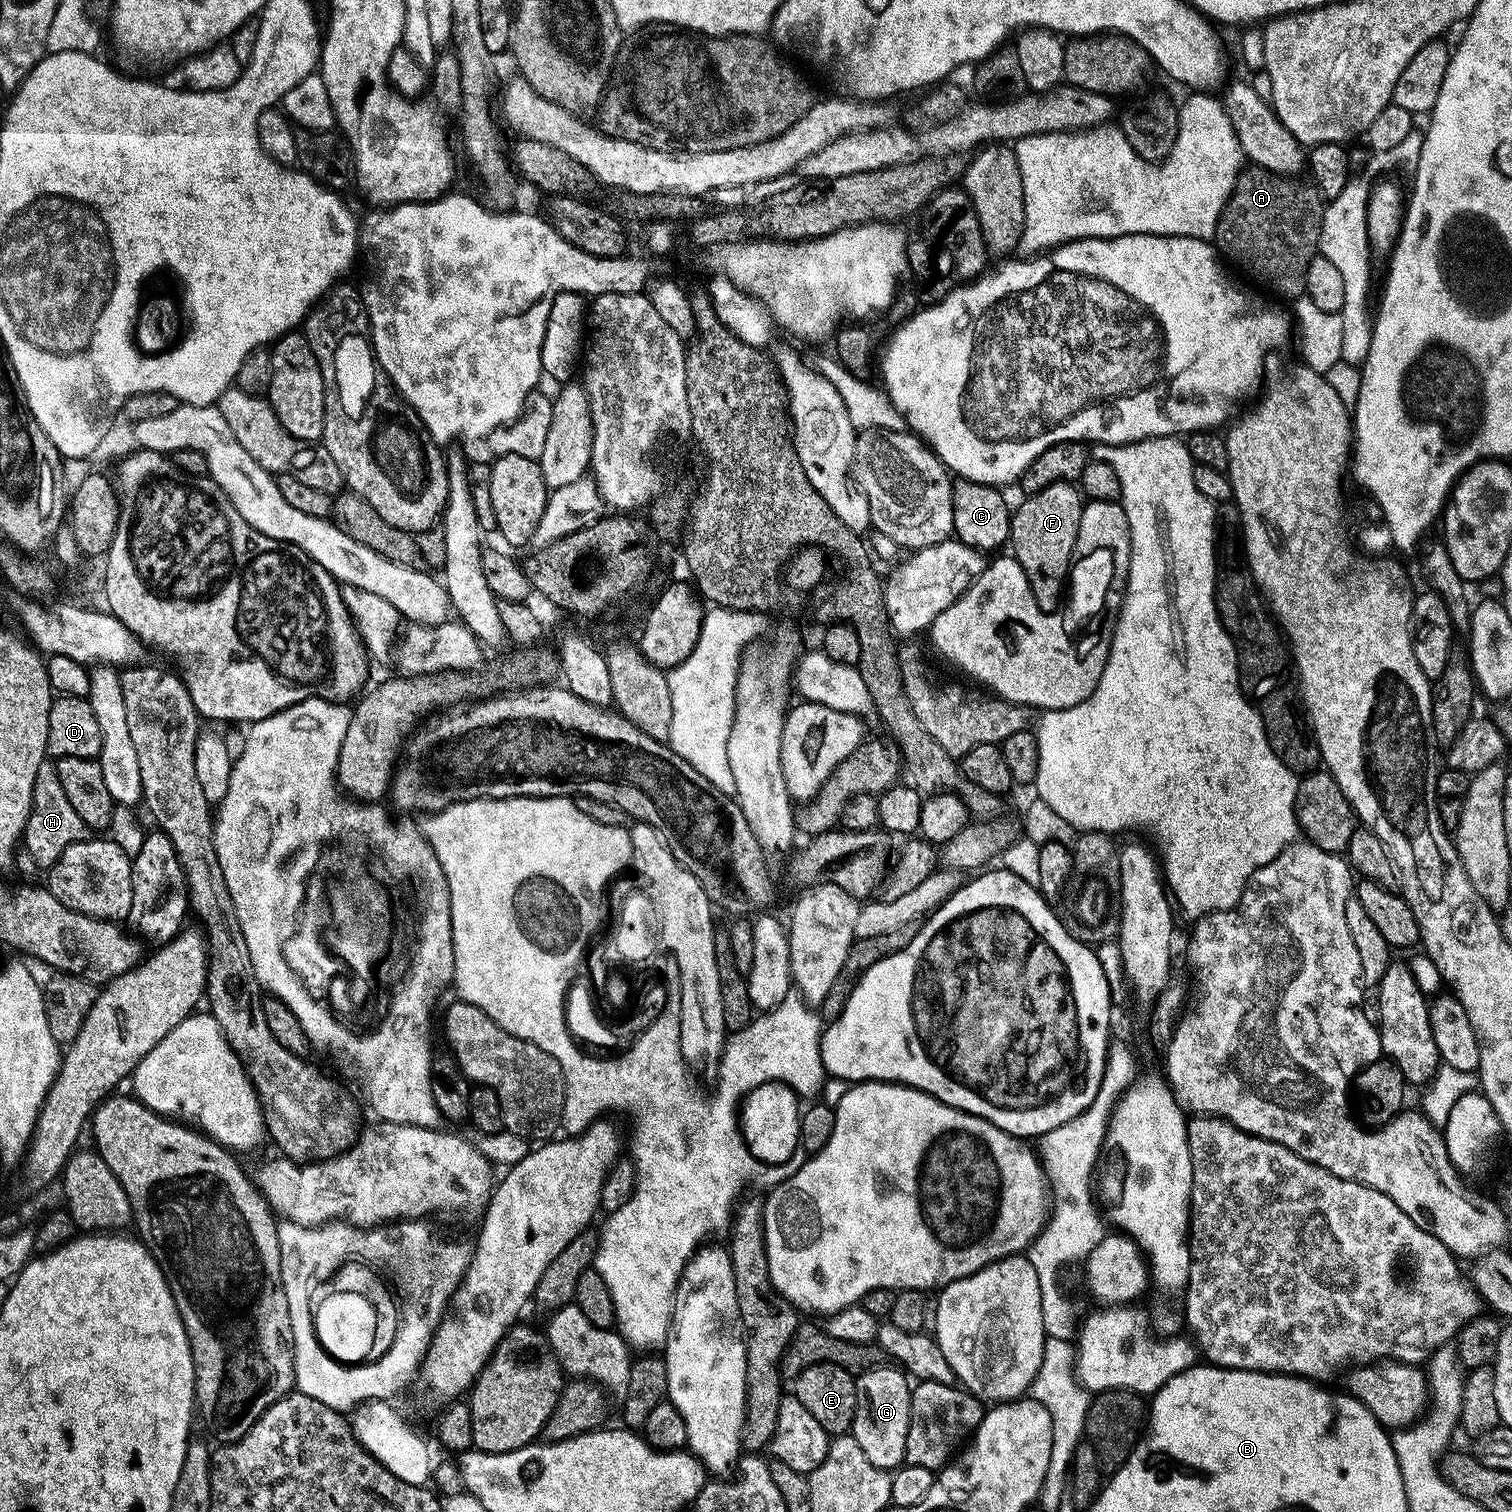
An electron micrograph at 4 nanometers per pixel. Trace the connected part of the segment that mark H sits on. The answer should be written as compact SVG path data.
M45 758L42 766L38 766L38 778L34 778L34 794L30 814L26 818L26 826L22 837L22 848L28 851L28 856L41 870L47 870L58 862L60 855L79 840L87 840L90 829L78 818L74 806L66 799L62 790L62 782L58 782L55 763Z

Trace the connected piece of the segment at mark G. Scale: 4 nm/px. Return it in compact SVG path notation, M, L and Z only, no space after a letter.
M896 1366L875 1368L856 1377L856 1393L858 1406L854 1410L851 1436L874 1466L885 1470L901 1467L906 1454L906 1430L910 1430L912 1388L909 1377Z

